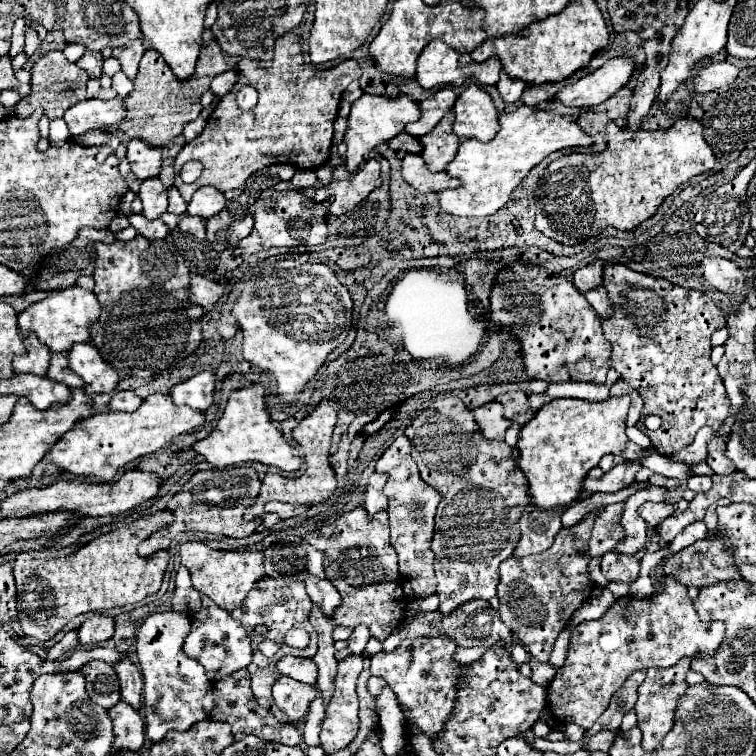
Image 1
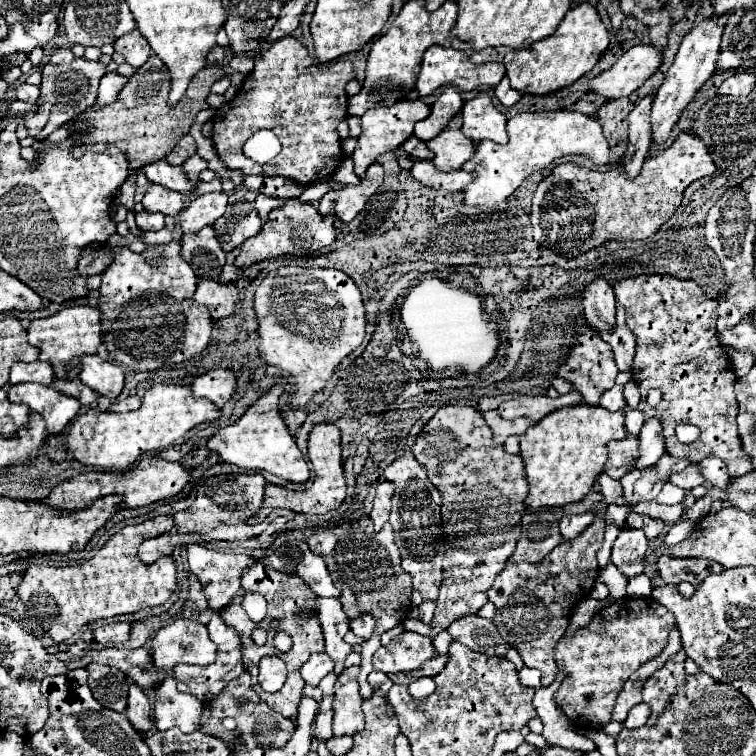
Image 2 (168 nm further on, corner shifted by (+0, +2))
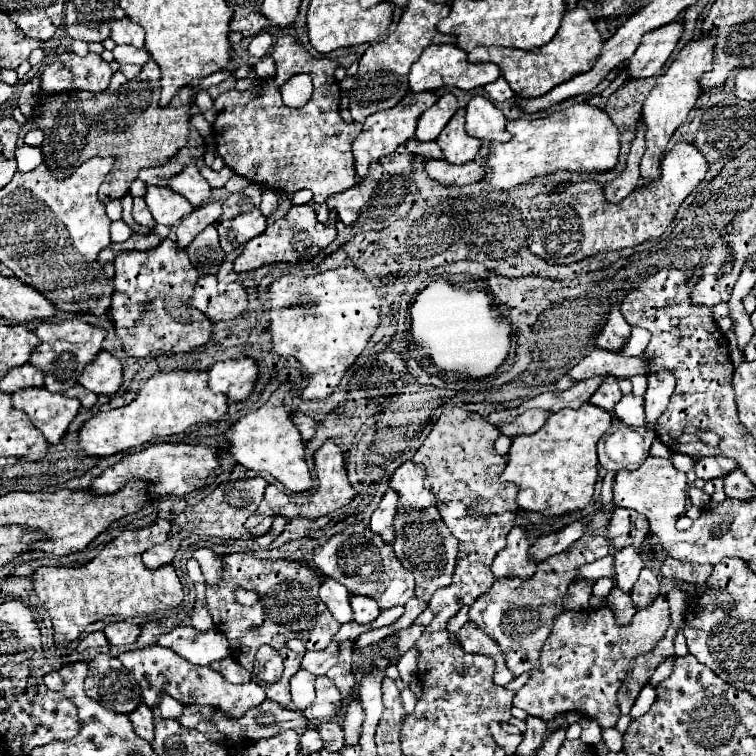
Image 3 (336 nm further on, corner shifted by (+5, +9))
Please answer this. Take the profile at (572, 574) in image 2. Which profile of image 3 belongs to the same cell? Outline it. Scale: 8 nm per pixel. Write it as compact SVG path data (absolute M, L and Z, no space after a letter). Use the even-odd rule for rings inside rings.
M584 532L572 548L550 556L548 560L538 564L536 574L530 580L520 578L504 578L494 582L494 586L482 594L468 612L468 620L474 622L482 632L490 634L494 642L500 646L508 670L518 678L520 674L536 668L540 662L540 650L552 630L552 622L562 614L562 596L566 594L568 584L576 578L576 570L582 564L600 560L610 554L610 544L600 534Z

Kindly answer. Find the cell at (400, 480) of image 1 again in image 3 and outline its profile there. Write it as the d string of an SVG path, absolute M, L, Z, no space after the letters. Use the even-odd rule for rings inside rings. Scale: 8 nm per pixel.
M404 462L390 478L390 488L398 494L398 514L396 514L396 542L394 552L400 564L414 574L416 598L428 602L438 588L450 586L458 540L450 534L436 510L436 496L426 482L424 468L414 462ZM402 516L402 520L400 520Z

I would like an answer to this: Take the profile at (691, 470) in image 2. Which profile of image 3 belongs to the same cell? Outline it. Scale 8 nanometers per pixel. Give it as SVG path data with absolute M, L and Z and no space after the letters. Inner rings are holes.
M714 456L714 458L700 458L696 468L696 476L702 480L714 480L720 476L726 476L730 472L734 472L738 468L738 462L732 458L722 458L722 456Z

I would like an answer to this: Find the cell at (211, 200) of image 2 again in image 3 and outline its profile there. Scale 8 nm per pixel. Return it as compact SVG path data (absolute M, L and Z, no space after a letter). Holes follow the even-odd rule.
M210 200L210 202L206 202L206 206L194 210L194 212L188 214L186 218L182 218L180 226L176 228L176 236L178 236L176 244L180 246L180 250L184 250L186 246L190 246L190 242L192 242L206 226L218 222L220 214L222 214L222 206L220 206L218 202L214 202L214 200Z

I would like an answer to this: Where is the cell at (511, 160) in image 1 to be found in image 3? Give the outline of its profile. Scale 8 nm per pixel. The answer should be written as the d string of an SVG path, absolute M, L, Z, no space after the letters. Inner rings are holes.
M574 104L568 110L554 112L546 118L518 118L508 122L506 130L514 138L506 144L494 144L488 156L486 182L510 190L526 184L536 176L550 176L560 170L568 172L608 172L618 164L620 134L610 116L590 104Z

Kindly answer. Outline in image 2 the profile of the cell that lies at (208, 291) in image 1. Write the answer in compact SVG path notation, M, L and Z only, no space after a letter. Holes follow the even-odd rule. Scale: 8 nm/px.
M211 279L199 281L197 291L193 295L193 301L197 305L205 305L213 319L229 317L235 309L237 299L239 299L239 291L235 283L219 283Z

